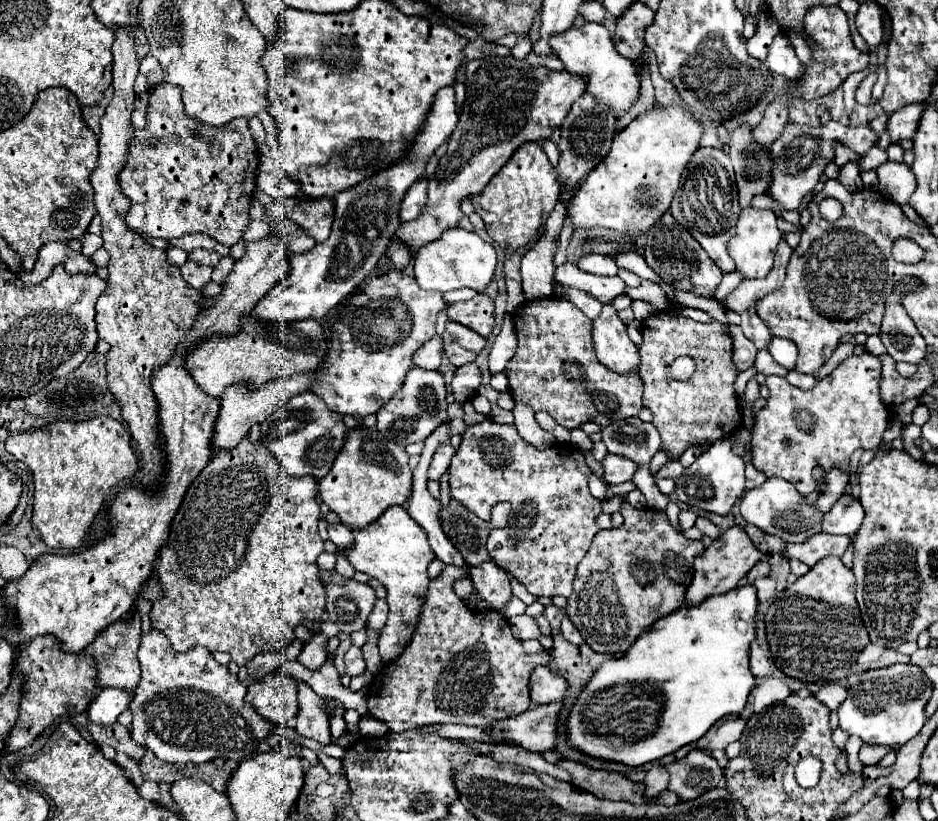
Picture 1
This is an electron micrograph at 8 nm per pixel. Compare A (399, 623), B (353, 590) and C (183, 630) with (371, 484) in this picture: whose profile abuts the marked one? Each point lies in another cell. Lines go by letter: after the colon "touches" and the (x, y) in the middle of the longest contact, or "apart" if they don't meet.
A: touches (379, 515)
B: apart
C: touches (317, 491)

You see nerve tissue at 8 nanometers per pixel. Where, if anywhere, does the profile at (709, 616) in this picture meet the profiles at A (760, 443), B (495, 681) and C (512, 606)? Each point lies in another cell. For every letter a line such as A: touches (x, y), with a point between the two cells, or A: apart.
A: apart
B: apart
C: apart

